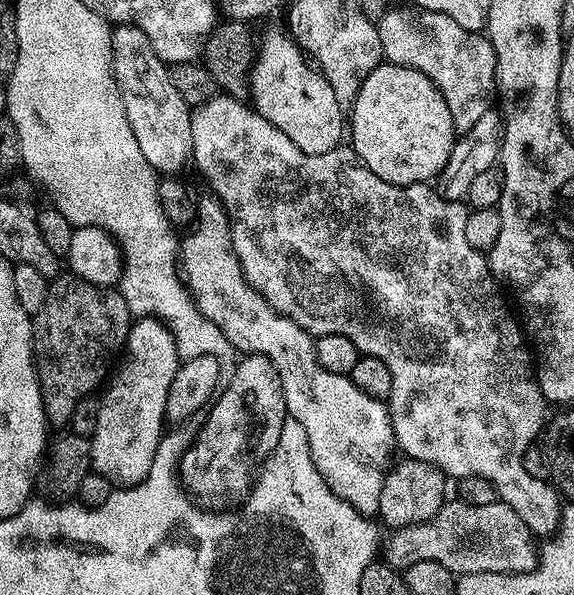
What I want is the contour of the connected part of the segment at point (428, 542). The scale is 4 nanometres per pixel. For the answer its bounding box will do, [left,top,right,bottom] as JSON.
[382,501,541,577]

